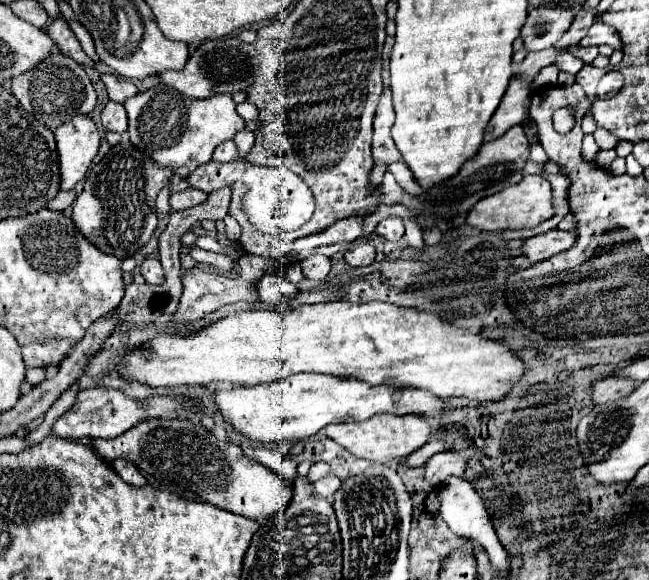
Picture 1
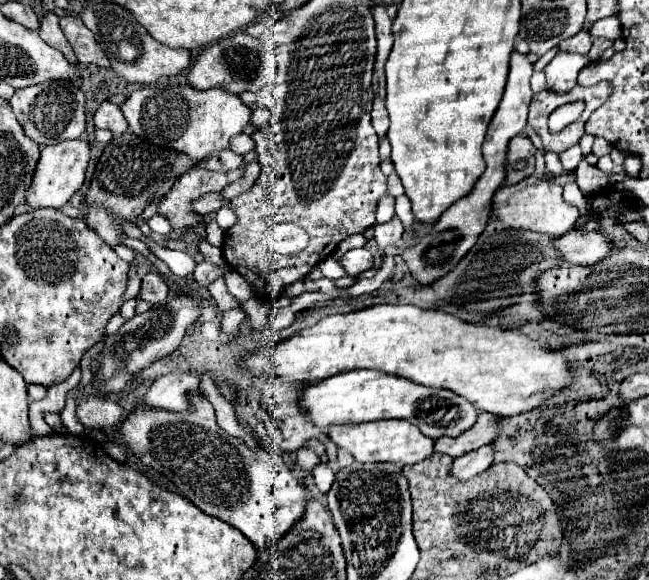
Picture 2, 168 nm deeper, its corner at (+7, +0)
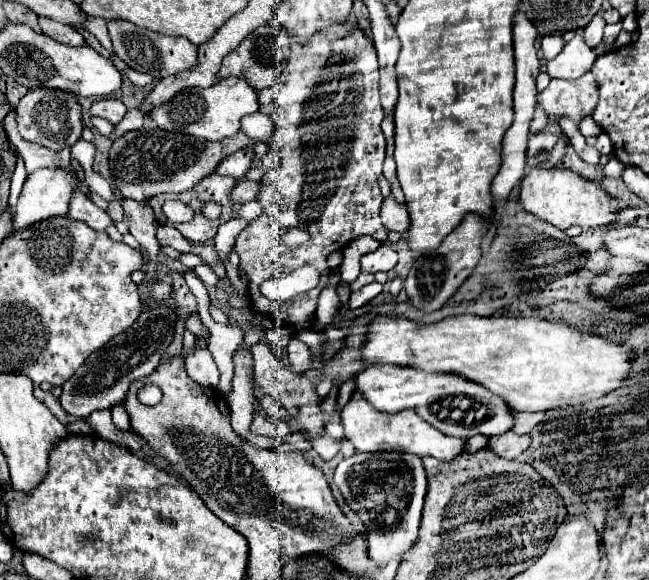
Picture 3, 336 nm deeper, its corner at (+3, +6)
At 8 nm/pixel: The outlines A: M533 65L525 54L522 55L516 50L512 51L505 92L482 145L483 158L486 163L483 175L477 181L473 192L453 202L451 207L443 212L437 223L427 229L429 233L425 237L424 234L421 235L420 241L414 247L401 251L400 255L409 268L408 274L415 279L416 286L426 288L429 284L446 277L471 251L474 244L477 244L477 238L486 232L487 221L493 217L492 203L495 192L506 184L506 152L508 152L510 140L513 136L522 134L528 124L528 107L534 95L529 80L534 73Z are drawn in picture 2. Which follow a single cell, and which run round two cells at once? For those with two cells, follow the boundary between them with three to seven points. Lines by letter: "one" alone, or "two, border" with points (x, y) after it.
A: one

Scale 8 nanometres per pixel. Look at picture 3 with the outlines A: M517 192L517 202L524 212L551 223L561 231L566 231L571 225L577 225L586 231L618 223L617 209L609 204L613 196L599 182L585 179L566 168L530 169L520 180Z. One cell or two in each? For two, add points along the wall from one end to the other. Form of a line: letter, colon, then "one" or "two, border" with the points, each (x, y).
A: one

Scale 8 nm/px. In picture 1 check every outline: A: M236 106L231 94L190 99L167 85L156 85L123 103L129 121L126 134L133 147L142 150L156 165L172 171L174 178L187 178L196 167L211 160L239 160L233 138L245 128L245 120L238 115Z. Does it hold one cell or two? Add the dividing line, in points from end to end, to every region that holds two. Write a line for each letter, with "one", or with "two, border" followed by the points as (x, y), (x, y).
A: two, border (232, 139), (229, 138), (222, 142), (213, 151), (212, 159)

